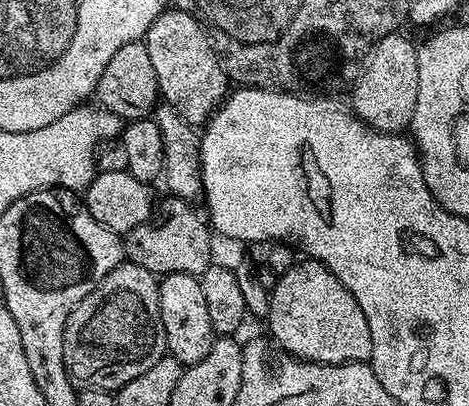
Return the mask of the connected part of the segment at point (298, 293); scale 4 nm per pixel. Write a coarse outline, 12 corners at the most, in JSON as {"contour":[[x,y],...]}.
{"contour":[[318,259],[276,278],[265,323],[308,363],[370,360],[353,293]]}

